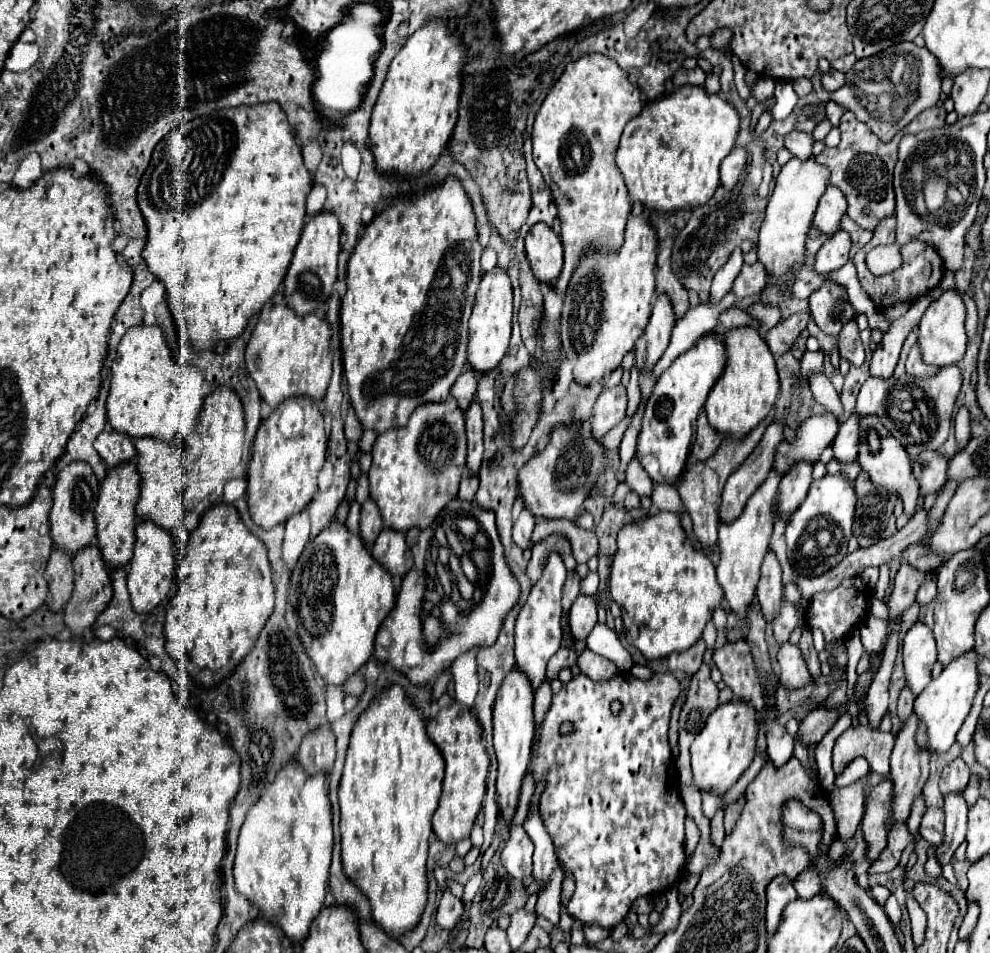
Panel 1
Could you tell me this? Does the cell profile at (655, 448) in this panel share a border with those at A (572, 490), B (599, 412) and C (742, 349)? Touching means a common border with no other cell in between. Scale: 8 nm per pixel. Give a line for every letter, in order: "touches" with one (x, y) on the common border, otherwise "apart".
A: apart
B: apart
C: touches (720, 374)

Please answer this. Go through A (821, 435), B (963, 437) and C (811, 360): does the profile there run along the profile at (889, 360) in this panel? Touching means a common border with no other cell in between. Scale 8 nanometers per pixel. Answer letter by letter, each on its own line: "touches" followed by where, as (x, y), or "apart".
A: apart
B: apart
C: apart

